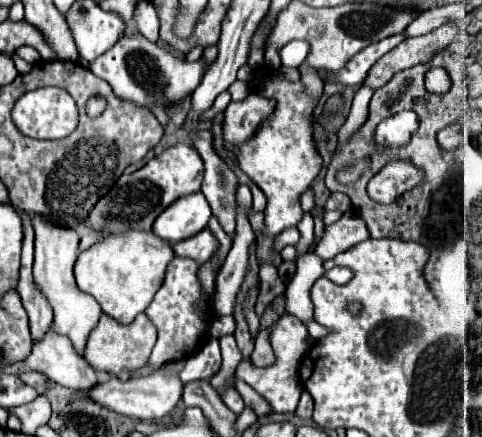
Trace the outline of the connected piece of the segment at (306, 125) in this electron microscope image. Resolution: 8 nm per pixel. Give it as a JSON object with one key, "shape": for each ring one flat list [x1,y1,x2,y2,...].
{"shape":[[267,65,257,67,253,79,259,81,257,93,267,99,275,99,277,107,275,113,259,127,259,131,247,145,237,145,239,167,267,198,264,233,256,235,255,239,259,264,270,261,278,267,283,260,281,256,267,254,269,243,273,243,275,235,279,235,281,231,299,225,299,221,303,219,303,209,299,207,299,195,308,189,321,169,321,157,315,151,313,131,311,131,311,115,317,101,305,95,301,83,289,83,289,81,283,83,283,79,277,79,275,71]]}

